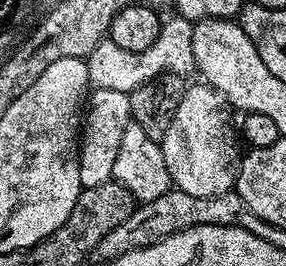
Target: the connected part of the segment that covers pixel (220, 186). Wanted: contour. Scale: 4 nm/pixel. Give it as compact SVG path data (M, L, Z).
M210 85L191 87L179 95L179 104L175 106L175 113L171 116L171 124L161 141L165 165L169 165L172 184L178 190L189 193L193 197L217 197L226 195L235 186L235 178L239 176L240 152L235 152L241 147L237 138L237 127L231 124L232 108L227 98Z

